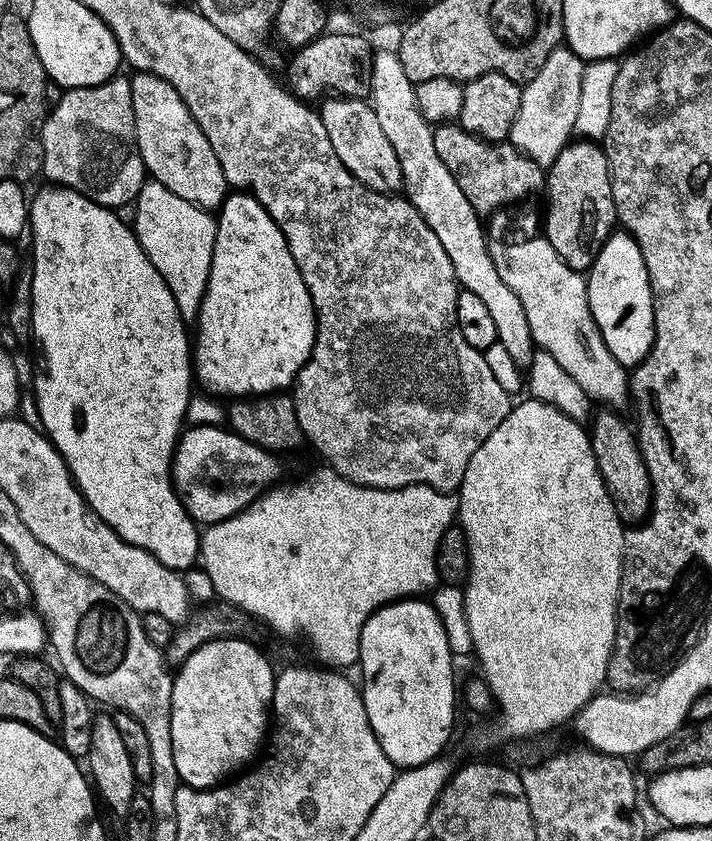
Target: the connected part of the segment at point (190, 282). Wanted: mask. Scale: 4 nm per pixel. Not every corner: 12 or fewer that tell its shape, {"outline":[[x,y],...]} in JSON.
{"outline":[[141,195],[136,233],[176,301],[208,289],[217,219]]}

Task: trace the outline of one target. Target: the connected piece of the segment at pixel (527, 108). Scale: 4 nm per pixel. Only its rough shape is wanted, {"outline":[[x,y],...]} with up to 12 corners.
{"outline":[[571,48],[523,85],[510,142],[539,168],[573,143],[585,67]]}

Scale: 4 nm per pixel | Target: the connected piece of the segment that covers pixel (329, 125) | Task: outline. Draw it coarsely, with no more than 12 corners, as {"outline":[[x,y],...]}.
{"outline":[[328,98],[326,134],[350,174],[402,174],[402,162],[360,98]]}

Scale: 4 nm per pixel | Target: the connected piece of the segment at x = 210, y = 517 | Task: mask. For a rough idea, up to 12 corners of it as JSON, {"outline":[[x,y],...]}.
{"outline":[[189,427],[172,487],[200,526],[281,483],[275,452],[227,427]]}

